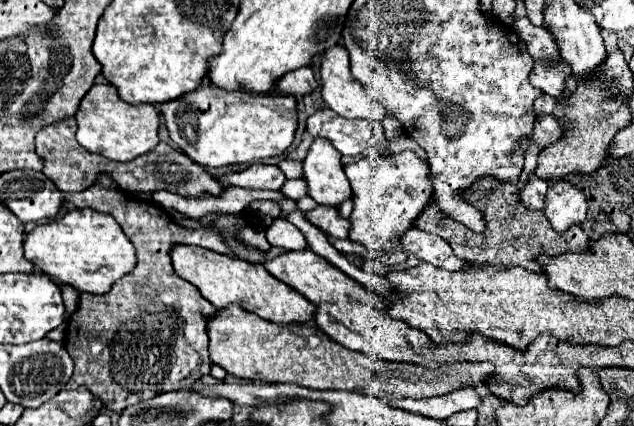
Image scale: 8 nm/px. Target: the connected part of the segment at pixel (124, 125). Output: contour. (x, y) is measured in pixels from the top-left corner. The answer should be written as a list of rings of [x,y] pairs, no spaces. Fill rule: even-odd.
[[[94,85],[86,97],[80,101],[78,113],[74,115],[78,123],[76,141],[90,153],[98,153],[114,161],[132,161],[148,151],[152,151],[158,139],[158,111],[154,105],[128,105],[120,101],[112,85]]]

